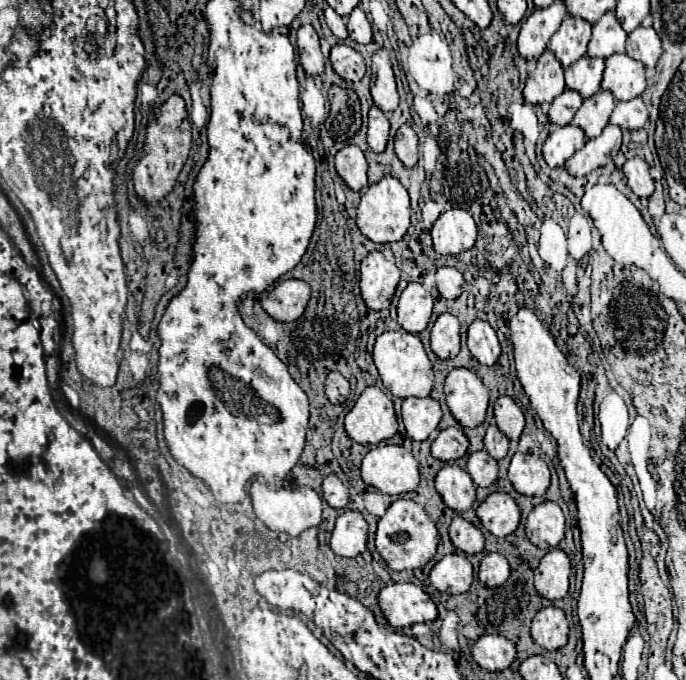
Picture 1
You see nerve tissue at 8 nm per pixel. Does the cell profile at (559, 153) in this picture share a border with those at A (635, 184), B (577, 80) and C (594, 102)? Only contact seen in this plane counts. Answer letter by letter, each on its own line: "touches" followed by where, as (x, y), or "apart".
A: apart
B: apart
C: touches (581, 129)

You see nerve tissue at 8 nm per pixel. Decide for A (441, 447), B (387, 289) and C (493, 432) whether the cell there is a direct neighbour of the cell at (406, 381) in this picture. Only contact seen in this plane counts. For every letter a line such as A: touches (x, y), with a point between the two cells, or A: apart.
A: apart
B: apart
C: apart

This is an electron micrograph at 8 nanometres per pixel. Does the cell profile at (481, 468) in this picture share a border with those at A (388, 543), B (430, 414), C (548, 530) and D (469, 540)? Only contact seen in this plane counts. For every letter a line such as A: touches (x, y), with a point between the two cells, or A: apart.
A: apart
B: apart
C: apart
D: apart

